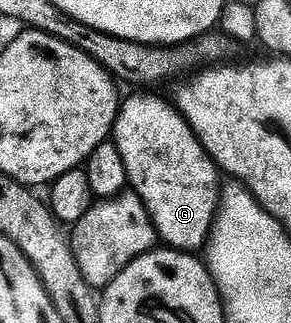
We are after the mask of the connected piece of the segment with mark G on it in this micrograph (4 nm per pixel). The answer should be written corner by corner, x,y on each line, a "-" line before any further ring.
134,95
121,102
114,124
112,140
120,151
120,159
124,159
126,179
129,188
138,194
144,203
148,215
154,224
154,232
162,237
167,246
183,251
199,250
210,234
214,225
214,215
220,200
218,176
220,170
214,160
206,154
206,148
198,140
190,123
177,108
154,95

